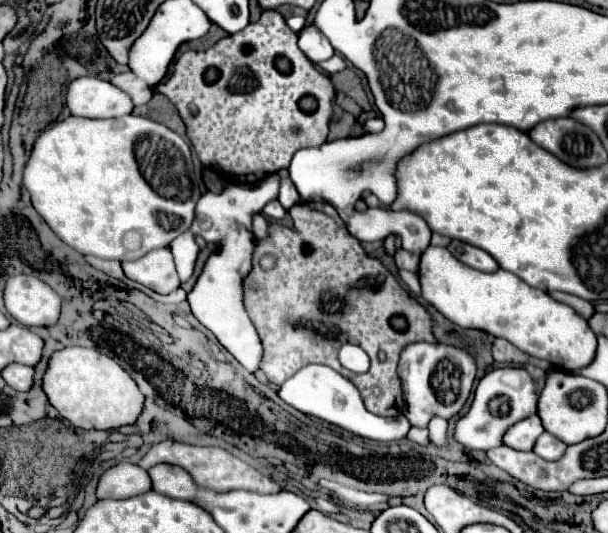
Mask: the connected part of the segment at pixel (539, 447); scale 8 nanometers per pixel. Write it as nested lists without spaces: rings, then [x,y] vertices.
[[[542,433],[534,445],[534,453],[546,461],[556,461],[562,457],[566,445],[562,441],[558,441],[556,437],[552,437],[550,433]]]

